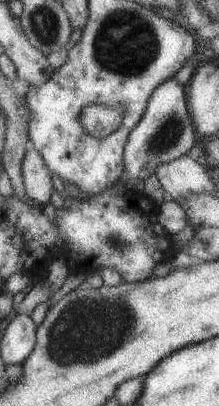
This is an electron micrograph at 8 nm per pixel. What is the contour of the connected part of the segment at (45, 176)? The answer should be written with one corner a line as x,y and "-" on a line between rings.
34,147
25,154
22,161
22,176
27,197
42,207
50,202
54,191
51,174
52,171

